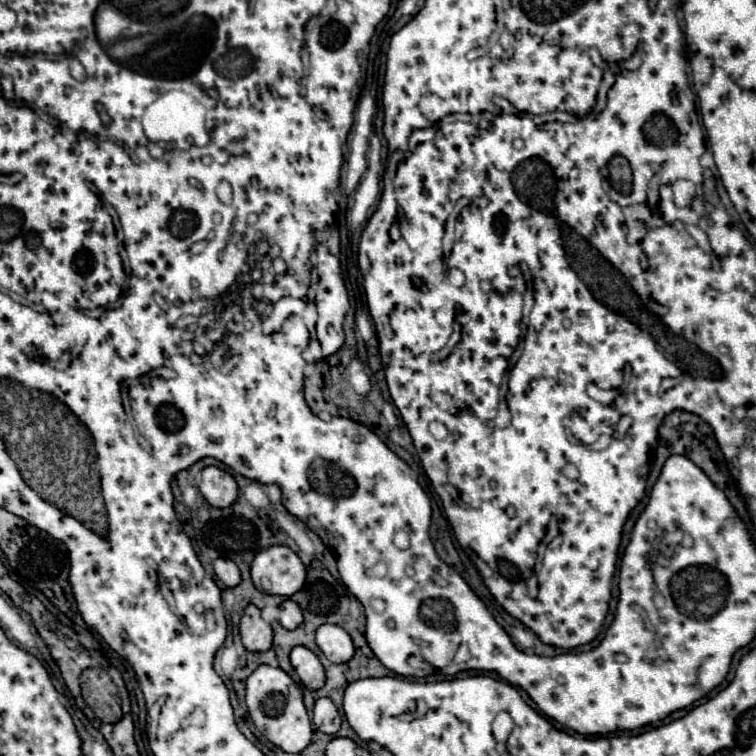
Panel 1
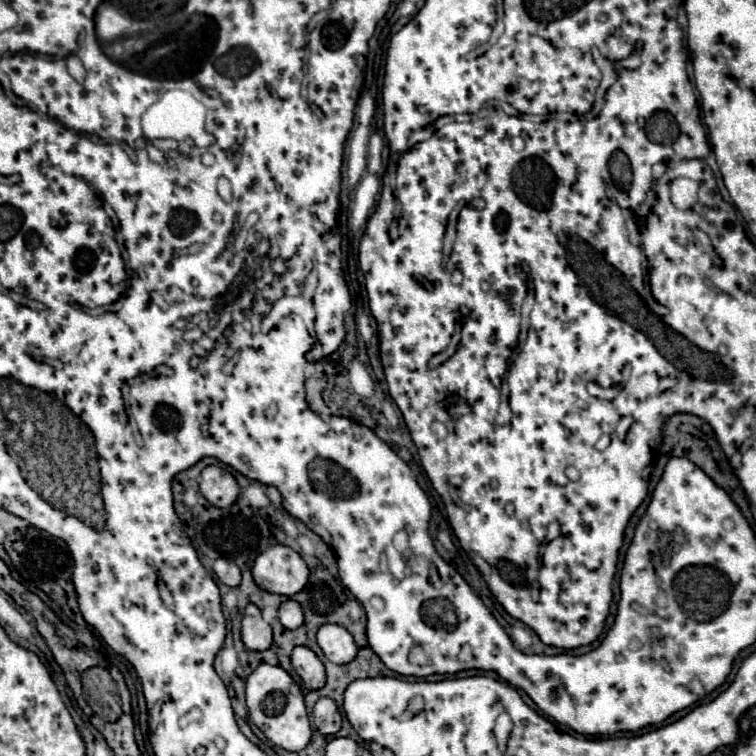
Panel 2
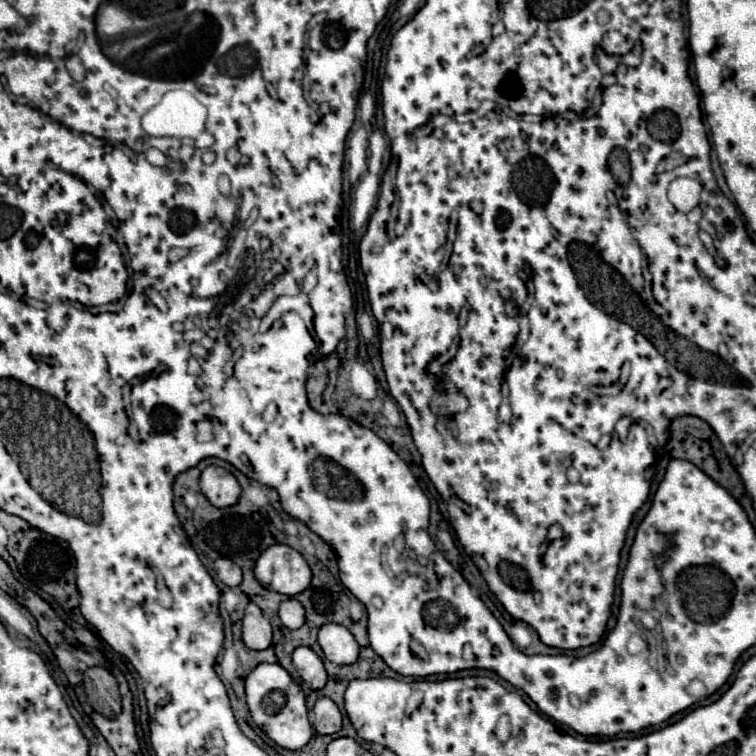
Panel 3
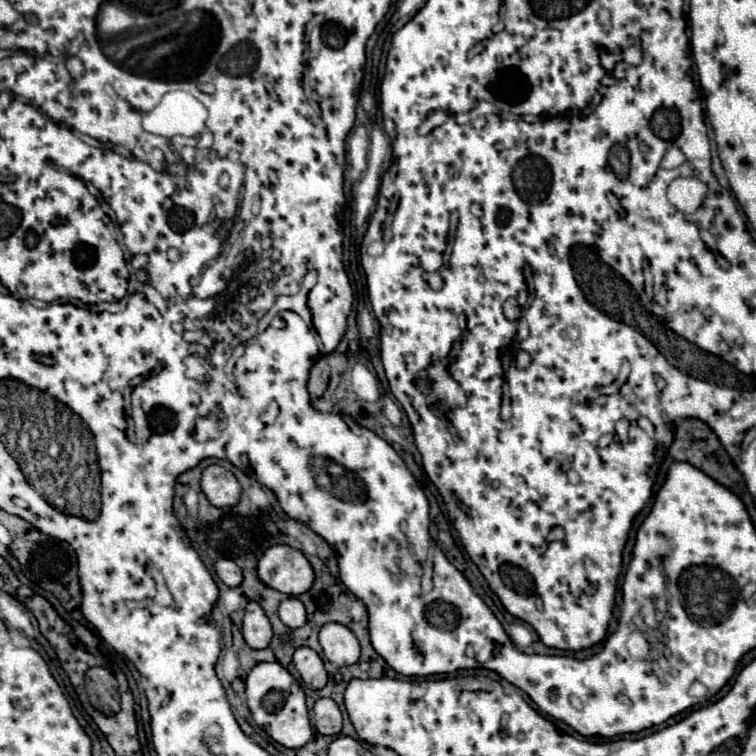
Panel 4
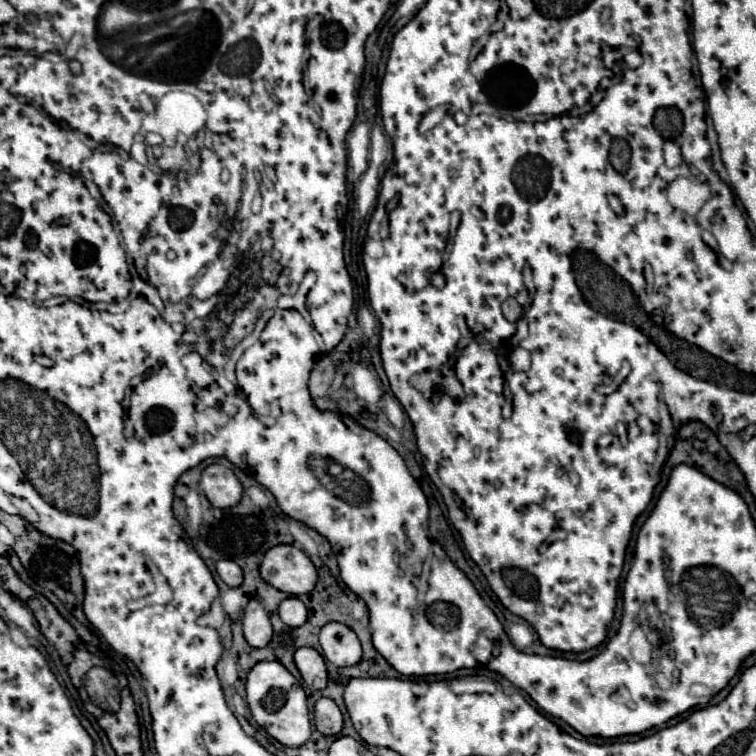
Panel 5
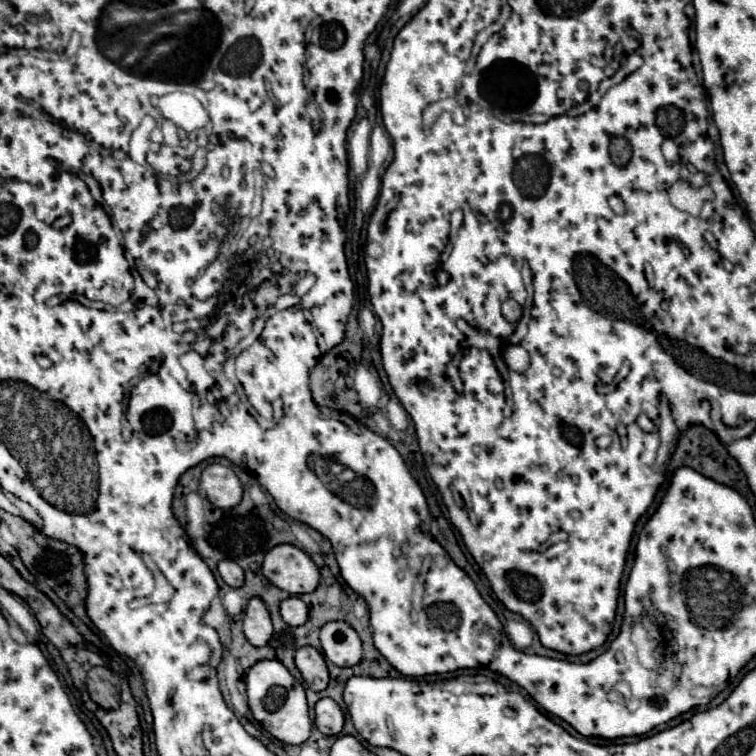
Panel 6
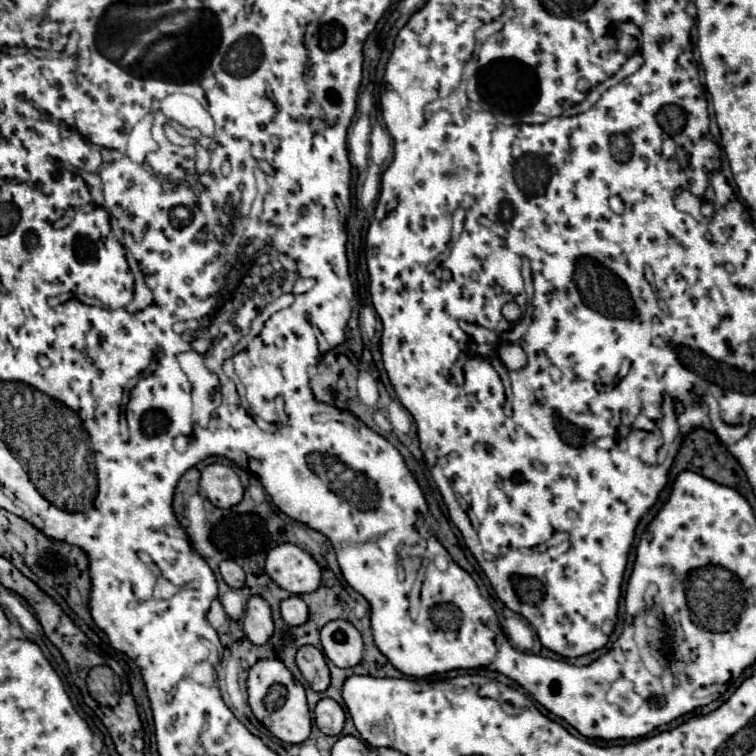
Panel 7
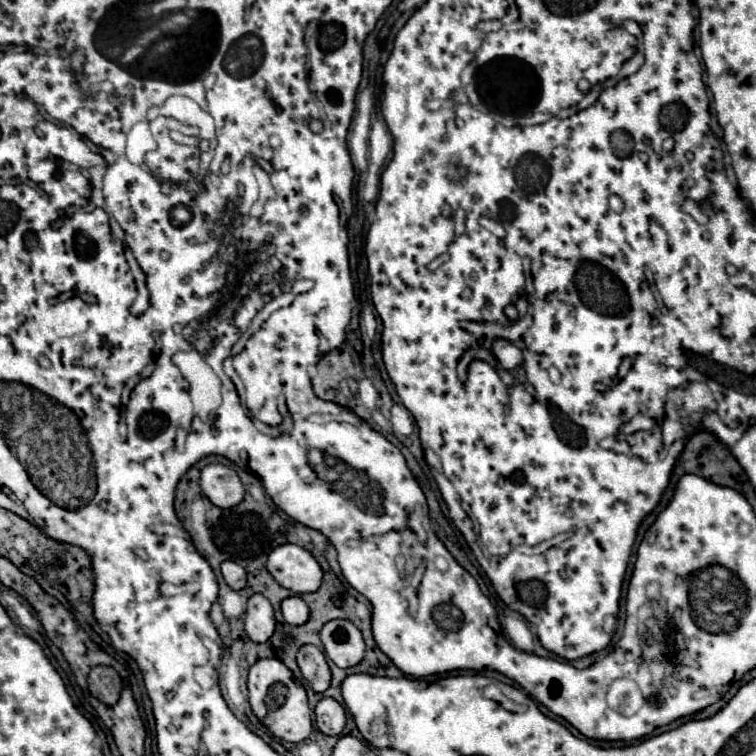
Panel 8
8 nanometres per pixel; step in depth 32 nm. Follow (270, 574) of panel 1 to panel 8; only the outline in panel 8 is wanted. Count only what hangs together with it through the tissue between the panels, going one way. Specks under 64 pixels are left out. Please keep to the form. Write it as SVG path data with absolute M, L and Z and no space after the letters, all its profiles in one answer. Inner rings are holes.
M298 544L274 548L268 556L268 572L294 594L316 592L324 576L318 560Z

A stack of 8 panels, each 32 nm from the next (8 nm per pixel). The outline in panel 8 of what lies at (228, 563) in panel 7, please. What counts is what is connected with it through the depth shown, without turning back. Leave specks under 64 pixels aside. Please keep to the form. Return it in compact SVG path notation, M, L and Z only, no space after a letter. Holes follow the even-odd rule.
M232 560L222 562L222 574L224 574L226 584L232 590L242 590L246 586L246 570L242 566L238 566L236 562L232 562Z

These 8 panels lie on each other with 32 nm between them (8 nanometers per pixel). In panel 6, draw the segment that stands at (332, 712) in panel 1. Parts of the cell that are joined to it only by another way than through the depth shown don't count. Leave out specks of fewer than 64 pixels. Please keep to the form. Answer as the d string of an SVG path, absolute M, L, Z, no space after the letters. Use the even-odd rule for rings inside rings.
M322 698L318 700L316 708L316 728L322 732L322 734L328 734L328 736L336 736L342 732L342 726L344 726L344 714L340 710L340 706L332 700L332 698Z

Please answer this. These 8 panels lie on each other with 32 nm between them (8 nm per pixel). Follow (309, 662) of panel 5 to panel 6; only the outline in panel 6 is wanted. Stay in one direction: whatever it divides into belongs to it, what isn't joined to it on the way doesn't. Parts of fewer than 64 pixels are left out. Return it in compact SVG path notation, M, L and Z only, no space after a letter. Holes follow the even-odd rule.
M302 646L296 652L296 666L302 672L302 678L306 680L308 688L320 692L328 686L330 674L328 674L328 668L326 668L326 660L316 648Z

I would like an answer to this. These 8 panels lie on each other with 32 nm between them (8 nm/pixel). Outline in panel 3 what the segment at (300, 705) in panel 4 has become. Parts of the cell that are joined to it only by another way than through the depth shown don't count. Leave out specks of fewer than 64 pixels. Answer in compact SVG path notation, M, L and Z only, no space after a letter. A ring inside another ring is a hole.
M258 664L246 676L246 702L252 714L252 720L262 728L276 744L288 750L300 750L312 738L312 726L306 710L306 696L292 680L292 676L280 664Z

